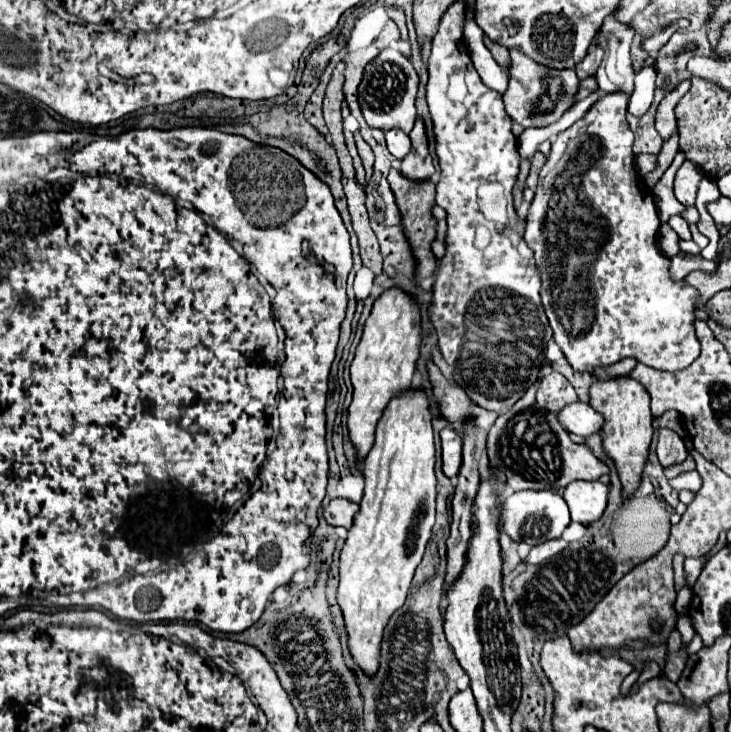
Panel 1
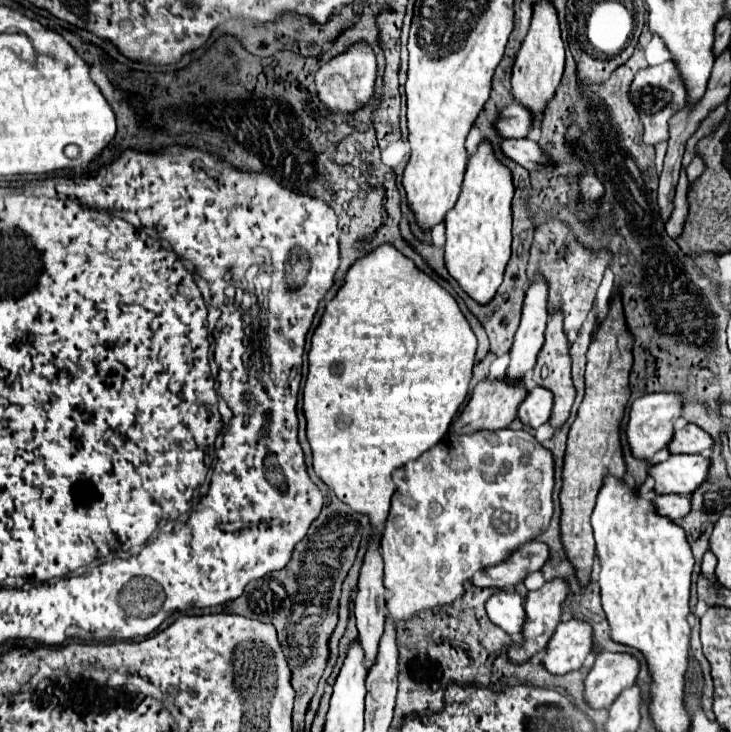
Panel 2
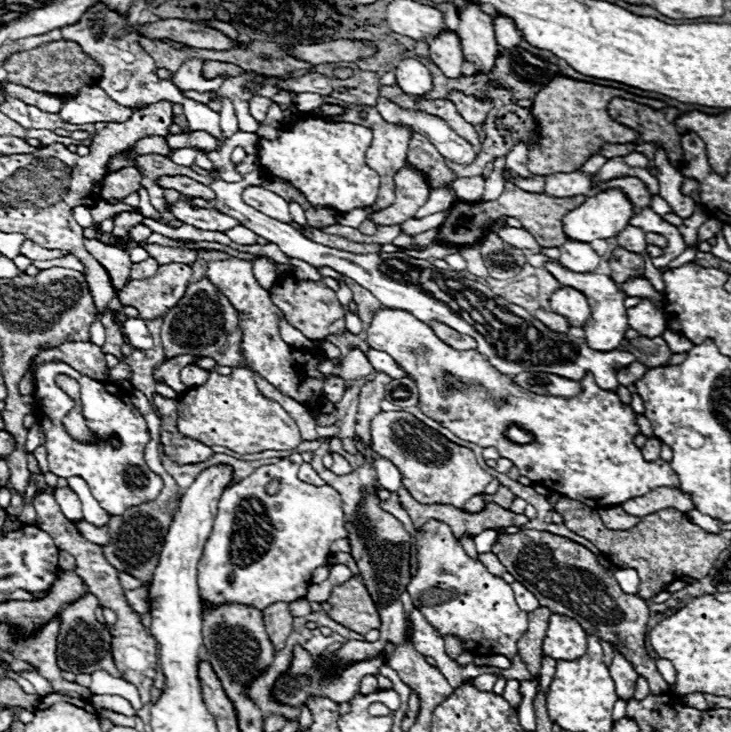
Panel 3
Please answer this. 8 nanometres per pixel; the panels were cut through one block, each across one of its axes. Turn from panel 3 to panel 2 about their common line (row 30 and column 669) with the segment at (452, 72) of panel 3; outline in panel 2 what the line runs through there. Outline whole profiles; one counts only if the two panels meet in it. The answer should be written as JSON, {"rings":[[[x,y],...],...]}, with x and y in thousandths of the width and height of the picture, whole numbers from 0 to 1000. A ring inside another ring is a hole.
{"rings":[[[938,579],[933,587],[922,590],[922,601],[917,601],[917,620],[958,620],[960,615],[974,612],[974,598],[960,590],[952,579]]]}

